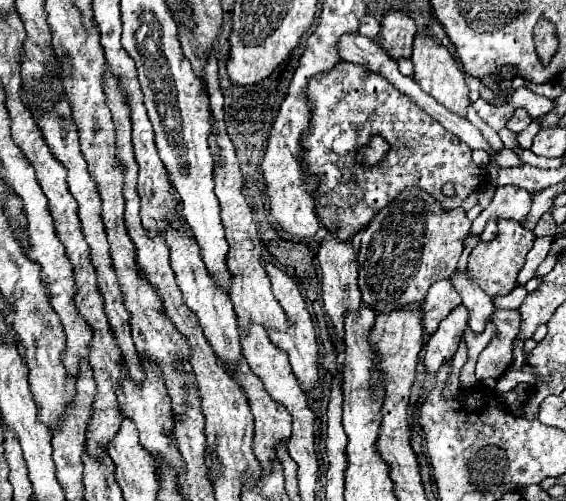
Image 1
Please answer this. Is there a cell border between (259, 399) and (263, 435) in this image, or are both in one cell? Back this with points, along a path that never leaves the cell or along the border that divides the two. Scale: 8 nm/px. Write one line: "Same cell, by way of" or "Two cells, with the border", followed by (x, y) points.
Same cell, by way of (263, 417)

